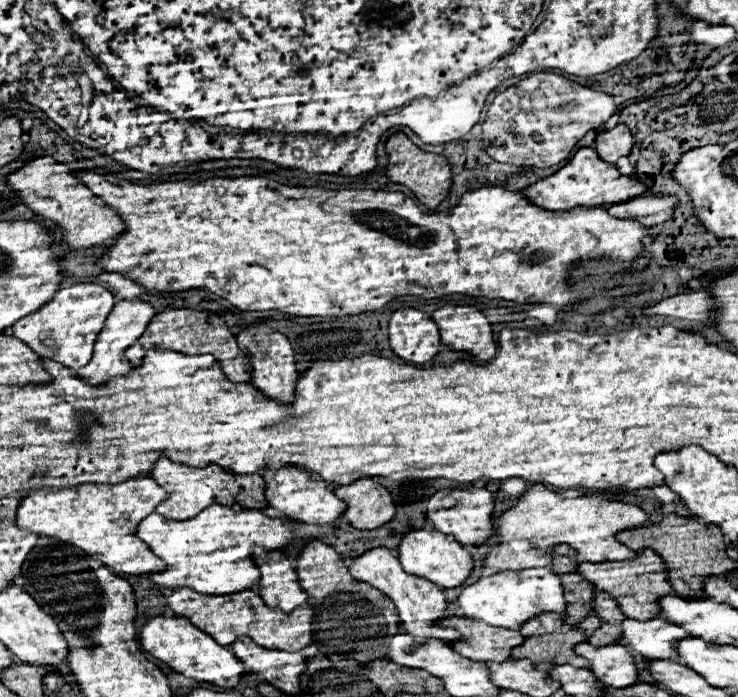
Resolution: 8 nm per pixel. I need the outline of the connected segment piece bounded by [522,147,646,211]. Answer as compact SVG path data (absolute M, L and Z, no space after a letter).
M580 147L576 155L554 175L544 177L536 181L534 185L526 187L522 193L532 205L540 205L548 211L570 211L574 207L596 207L596 205L614 205L628 201L640 193L644 193L646 187L634 177L620 175L618 169L606 161L600 161L598 153L592 147Z

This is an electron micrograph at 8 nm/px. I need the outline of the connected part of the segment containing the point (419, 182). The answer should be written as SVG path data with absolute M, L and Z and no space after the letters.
M402 131L388 137L386 151L390 155L390 163L388 163L388 171L386 171L390 181L406 185L420 199L420 203L424 203L428 209L438 207L446 199L450 185L452 185L452 167L442 155L422 151Z

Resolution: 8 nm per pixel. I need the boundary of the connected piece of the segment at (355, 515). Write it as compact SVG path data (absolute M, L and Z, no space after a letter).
M360 477L346 485L346 505L344 517L356 529L378 529L394 517L390 493L370 477Z

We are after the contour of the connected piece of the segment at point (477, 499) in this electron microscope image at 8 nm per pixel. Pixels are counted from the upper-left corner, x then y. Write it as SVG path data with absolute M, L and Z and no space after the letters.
M466 487L466 489L442 489L432 495L428 507L428 519L434 529L446 535L452 535L462 545L480 545L492 535L492 515L494 495L486 489Z

